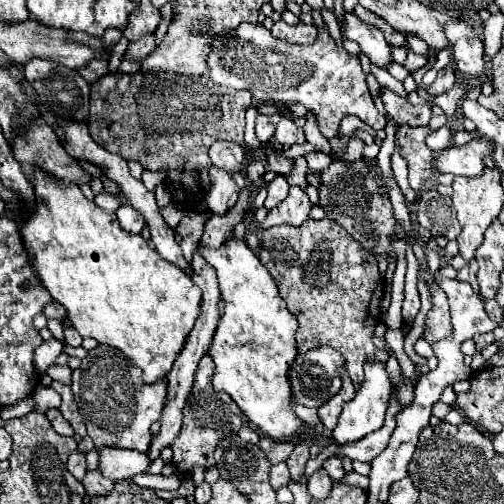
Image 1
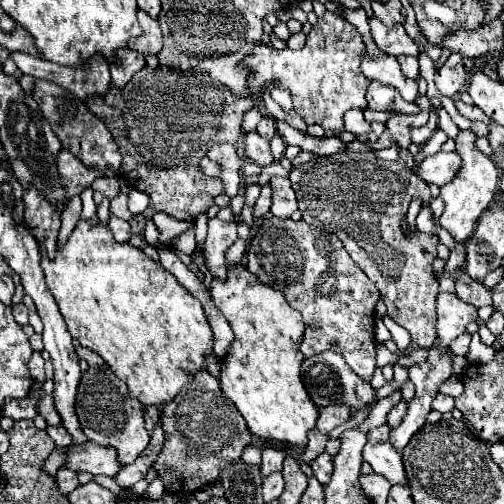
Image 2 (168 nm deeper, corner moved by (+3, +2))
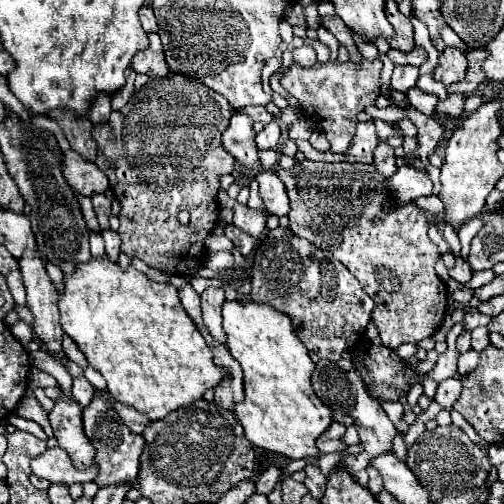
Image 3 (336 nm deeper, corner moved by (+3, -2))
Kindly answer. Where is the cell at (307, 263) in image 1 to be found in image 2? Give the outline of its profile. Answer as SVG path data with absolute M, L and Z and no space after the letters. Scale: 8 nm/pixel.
M270 218L264 220L254 238L248 244L246 254L246 268L262 280L262 284L272 286L274 290L280 290L288 304L298 310L304 318L306 330L300 342L300 352L304 358L310 358L324 350L334 350L344 356L344 360L350 364L350 368L366 382L372 380L372 374L376 370L376 354L374 354L374 320L376 320L376 302L380 298L376 284L366 278L366 274L354 264L350 254L342 248L342 242L330 234L322 232L320 228L314 228L306 222L294 222L290 218Z

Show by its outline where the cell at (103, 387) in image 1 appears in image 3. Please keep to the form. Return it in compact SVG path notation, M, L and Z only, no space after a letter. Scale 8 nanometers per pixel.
M102 392L90 402L90 406L84 410L84 432L88 440L96 448L96 466L98 466L98 476L94 482L104 488L104 486L114 486L114 484L130 484L138 476L138 464L140 464L140 454L144 448L144 440L138 434L132 434L126 424L122 424L114 412L114 408L104 402Z

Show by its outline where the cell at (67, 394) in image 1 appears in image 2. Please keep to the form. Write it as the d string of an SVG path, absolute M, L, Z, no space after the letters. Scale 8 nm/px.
M42 394L40 396L40 402L38 402L38 412L46 418L46 422L48 424L60 424L60 416L58 416L58 410L54 408L54 400L52 400L52 396L48 396L48 394Z

